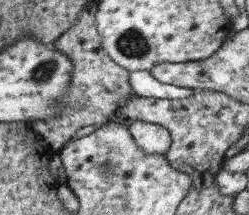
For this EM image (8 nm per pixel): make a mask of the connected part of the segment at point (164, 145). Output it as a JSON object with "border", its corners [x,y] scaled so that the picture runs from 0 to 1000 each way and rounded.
{"border":[[[546,558],[530,572],[510,605],[546,674],[574,707],[598,716],[631,712],[659,726],[683,674],[683,633],[671,605],[639,586],[639,577],[606,577],[610,567]]]}

